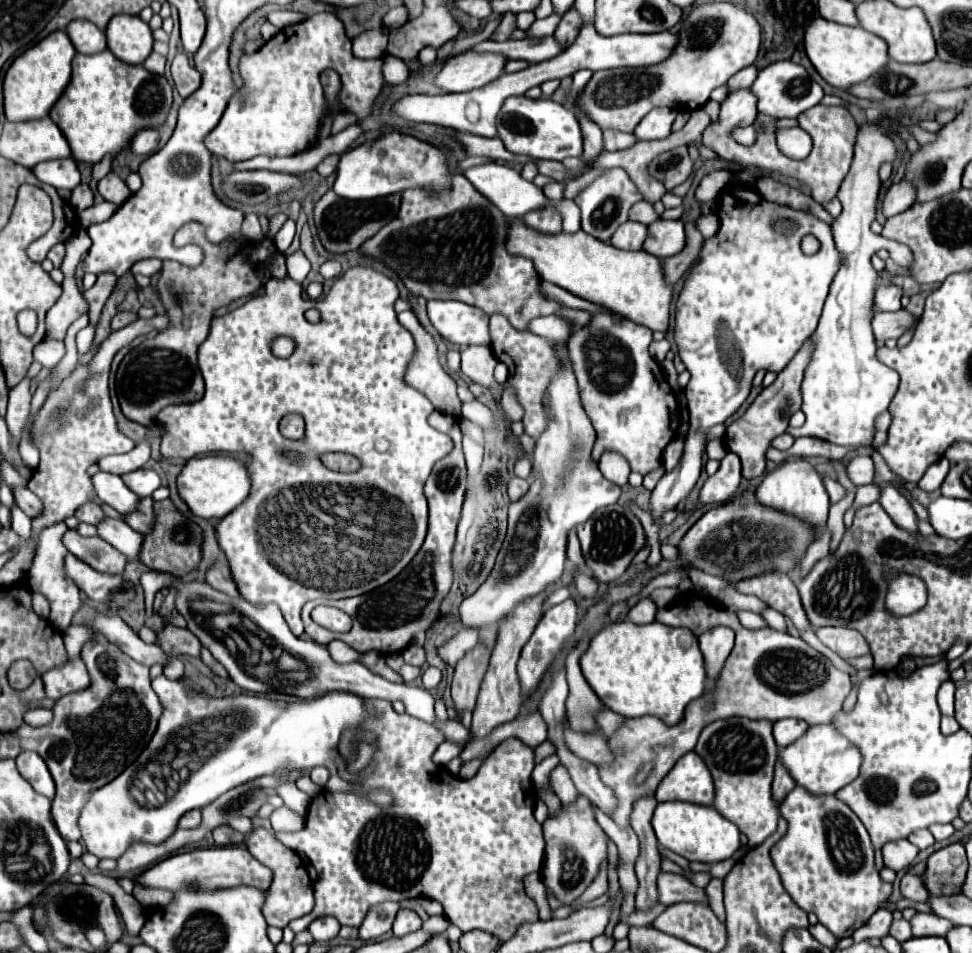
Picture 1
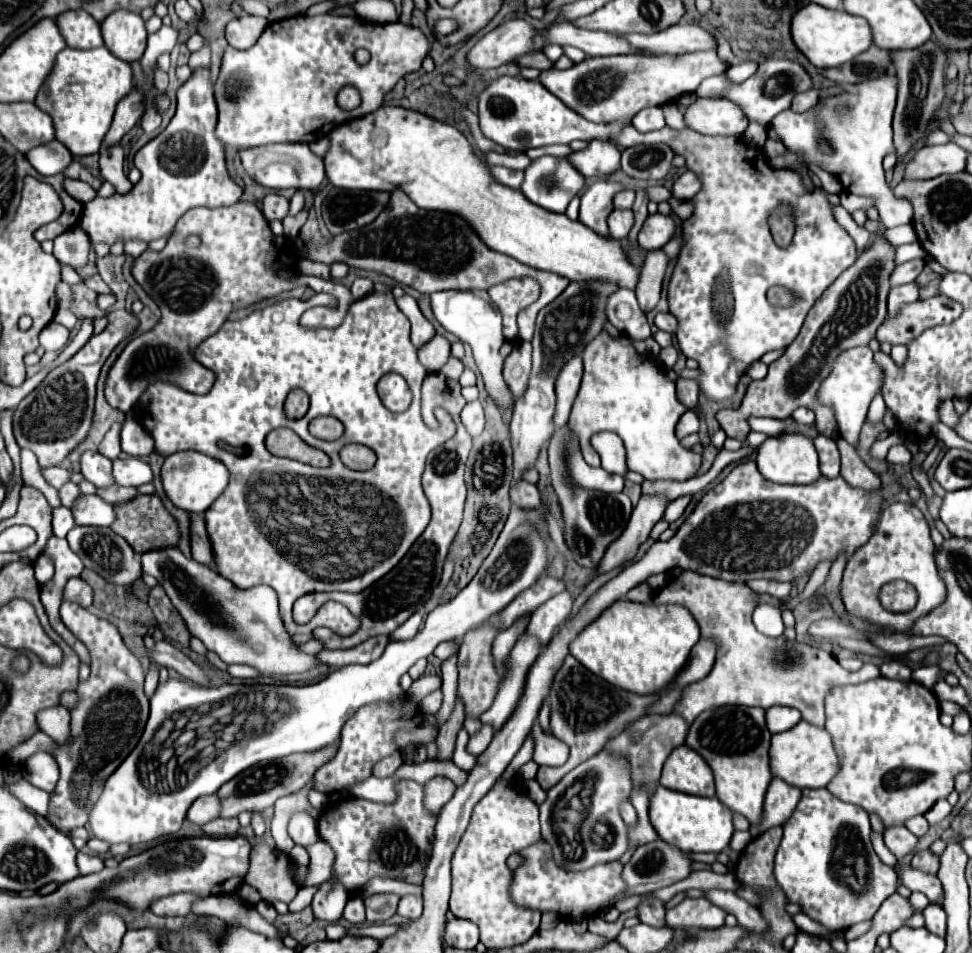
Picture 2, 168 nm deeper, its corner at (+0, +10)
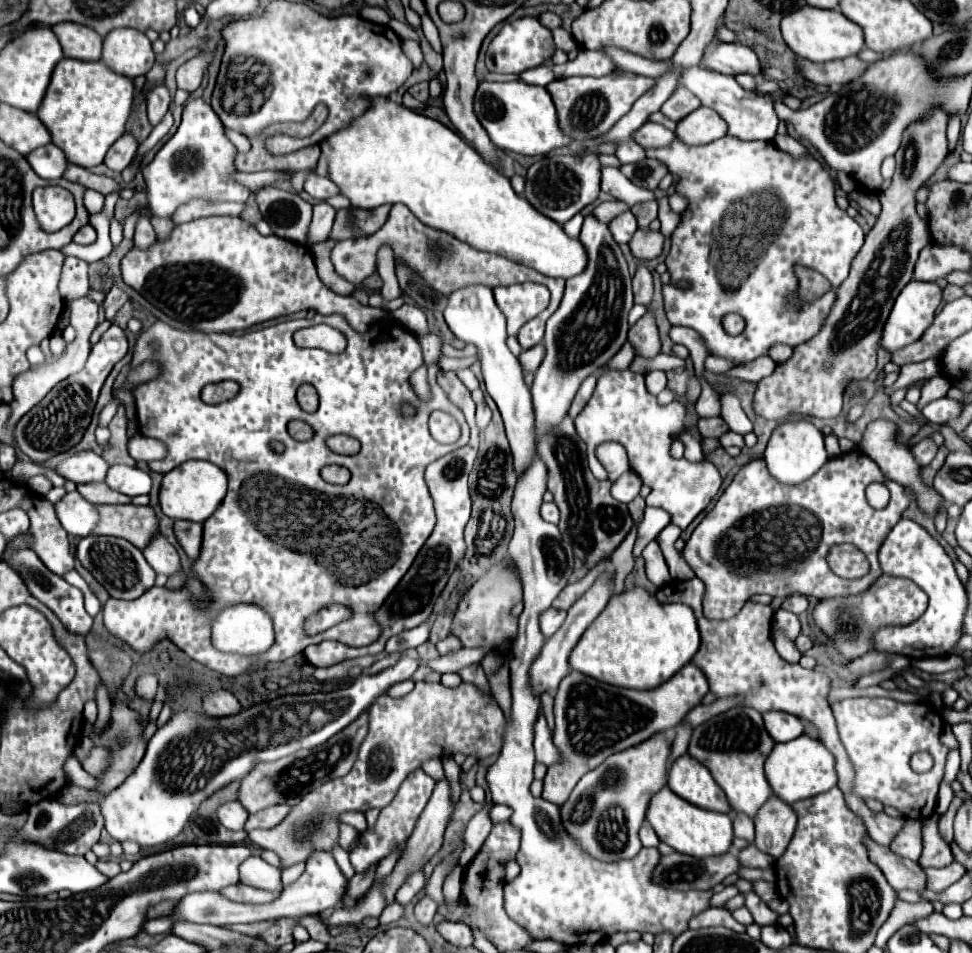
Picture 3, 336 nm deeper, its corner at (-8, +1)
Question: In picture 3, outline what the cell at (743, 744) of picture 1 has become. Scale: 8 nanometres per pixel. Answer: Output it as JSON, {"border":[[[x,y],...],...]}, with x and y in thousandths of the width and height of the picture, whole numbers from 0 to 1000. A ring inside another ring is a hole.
{"border":[[[756,741],[713,766],[709,791],[717,795],[723,804],[727,804],[736,821],[748,833],[752,850],[777,858],[781,848],[795,835],[795,829],[785,808],[785,802],[793,791],[795,783],[797,776],[791,772],[783,749],[775,743]]]}

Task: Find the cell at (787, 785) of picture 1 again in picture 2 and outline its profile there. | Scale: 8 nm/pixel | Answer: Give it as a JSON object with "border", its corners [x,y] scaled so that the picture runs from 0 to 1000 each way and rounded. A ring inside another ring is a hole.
{"border":[[[797,815],[795,822],[791,822],[791,830],[787,832],[783,861],[779,866],[771,868],[773,878],[785,876],[793,868],[799,868],[799,866],[803,868],[816,855],[820,843],[822,843],[822,834],[824,834],[824,828],[814,826],[806,817]]]}

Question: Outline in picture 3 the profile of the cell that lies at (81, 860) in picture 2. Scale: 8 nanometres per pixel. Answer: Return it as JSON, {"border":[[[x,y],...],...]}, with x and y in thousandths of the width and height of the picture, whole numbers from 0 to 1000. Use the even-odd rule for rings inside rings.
{"border":[[[100,902],[98,911],[100,911],[106,919],[110,919],[110,921],[116,921],[116,919],[120,919],[120,917],[124,915],[120,902]]]}

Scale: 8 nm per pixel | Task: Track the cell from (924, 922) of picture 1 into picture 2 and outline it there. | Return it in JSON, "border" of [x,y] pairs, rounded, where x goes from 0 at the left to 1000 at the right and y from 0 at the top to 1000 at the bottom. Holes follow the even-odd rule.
{"border":[[[960,948],[954,950],[950,954],[950,962],[952,962],[952,973],[958,979],[962,979],[966,983],[972,983],[972,979],[974,979],[974,960],[966,950],[960,950]]]}

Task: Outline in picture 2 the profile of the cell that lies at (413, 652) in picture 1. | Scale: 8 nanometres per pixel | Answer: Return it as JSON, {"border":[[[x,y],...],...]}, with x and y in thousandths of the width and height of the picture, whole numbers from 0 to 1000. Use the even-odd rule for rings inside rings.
{"border":[[[470,672],[454,674],[445,683],[445,687],[452,689],[454,694],[458,694],[458,692],[462,692],[462,689],[471,684],[471,679],[472,674]]]}

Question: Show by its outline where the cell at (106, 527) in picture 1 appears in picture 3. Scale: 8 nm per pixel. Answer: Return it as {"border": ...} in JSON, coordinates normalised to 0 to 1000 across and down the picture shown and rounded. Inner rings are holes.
{"border":[[[69,516],[67,523],[59,527],[57,537],[63,552],[73,562],[81,562],[81,565],[96,560],[102,546],[100,531],[90,527],[81,516]]]}

